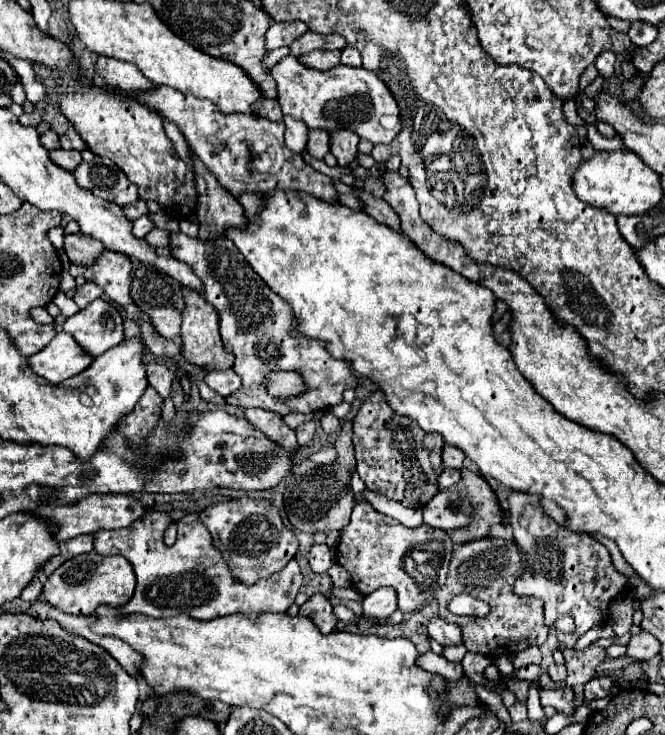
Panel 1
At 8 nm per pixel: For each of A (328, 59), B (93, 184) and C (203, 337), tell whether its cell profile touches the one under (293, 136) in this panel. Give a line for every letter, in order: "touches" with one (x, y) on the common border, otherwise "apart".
A: apart
B: apart
C: apart

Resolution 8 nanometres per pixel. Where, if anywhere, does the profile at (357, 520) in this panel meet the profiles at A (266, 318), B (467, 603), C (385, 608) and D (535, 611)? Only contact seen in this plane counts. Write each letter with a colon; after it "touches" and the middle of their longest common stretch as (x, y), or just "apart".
A: apart
B: apart
C: touches (386, 586)
D: touches (441, 586)

